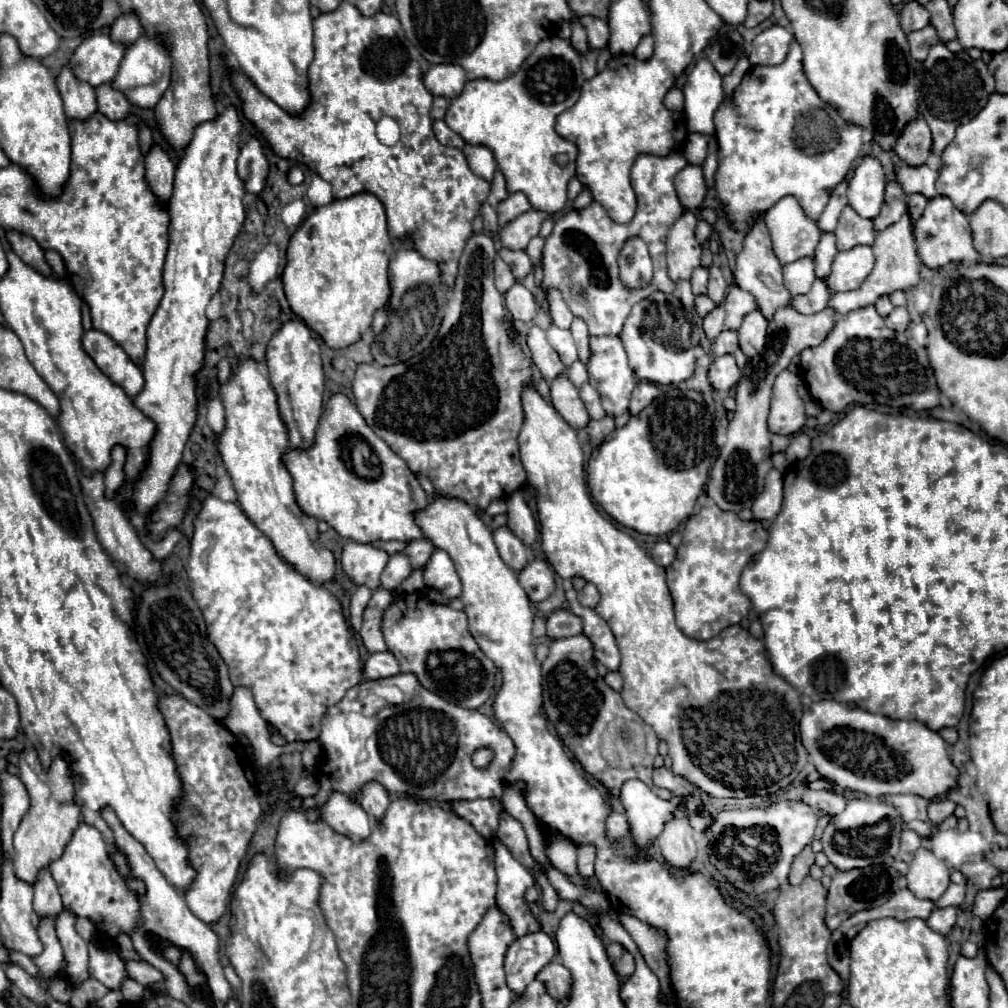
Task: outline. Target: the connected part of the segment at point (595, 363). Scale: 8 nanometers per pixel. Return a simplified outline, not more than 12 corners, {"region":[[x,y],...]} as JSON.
{"region":[[590,336],[590,384],[608,416],[638,380],[618,336]]}

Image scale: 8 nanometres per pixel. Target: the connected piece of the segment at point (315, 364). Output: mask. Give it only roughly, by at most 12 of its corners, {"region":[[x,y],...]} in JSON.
{"region":[[302,320],[284,322],[266,366],[290,444],[320,422],[320,346]]}

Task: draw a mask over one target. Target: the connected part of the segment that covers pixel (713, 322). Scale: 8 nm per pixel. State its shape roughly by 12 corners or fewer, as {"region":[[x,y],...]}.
{"region":[[724,308],[704,318],[704,332],[714,340],[724,330]]}

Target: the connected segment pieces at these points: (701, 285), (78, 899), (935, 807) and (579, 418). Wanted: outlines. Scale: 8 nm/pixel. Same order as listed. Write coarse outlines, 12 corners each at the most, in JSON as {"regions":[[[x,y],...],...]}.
{"regions":[[[696,268],[690,284],[694,296],[706,294],[708,270]],[[80,822],[48,868],[64,908],[132,932],[136,900],[108,844]],[[932,800],[928,818],[940,824],[952,816],[956,804],[950,800]],[[566,374],[550,382],[550,402],[572,428],[590,416]]]}

